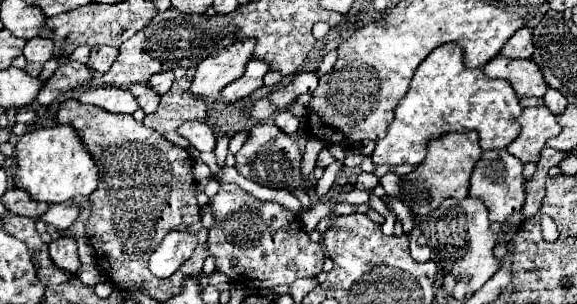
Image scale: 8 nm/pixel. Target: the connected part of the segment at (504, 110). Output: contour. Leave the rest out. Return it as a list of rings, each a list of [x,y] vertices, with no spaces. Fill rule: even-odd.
[[[443,44],[435,48],[415,70],[409,92],[395,108],[395,118],[385,138],[377,142],[373,152],[375,164],[413,164],[423,162],[427,154],[427,142],[447,132],[475,130],[483,150],[507,148],[519,134],[517,122],[523,112],[513,88],[503,80],[493,80],[479,68],[467,68],[463,64],[463,50],[457,44]]]

